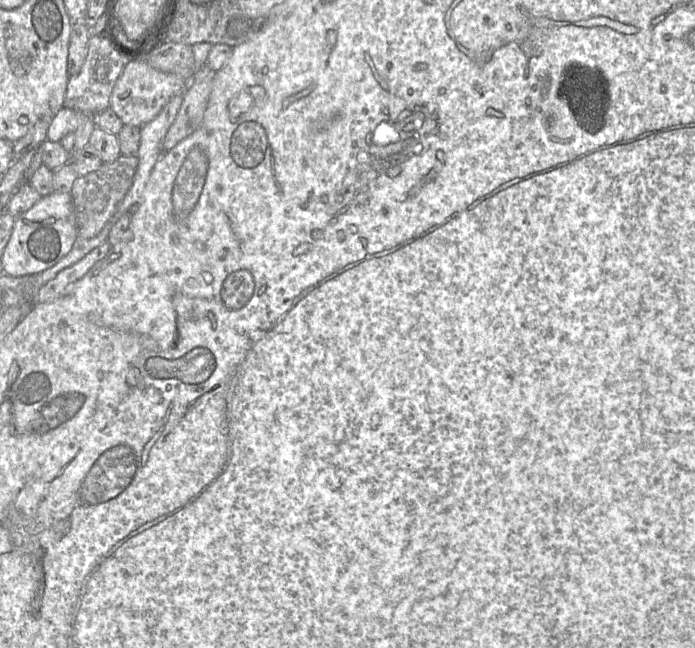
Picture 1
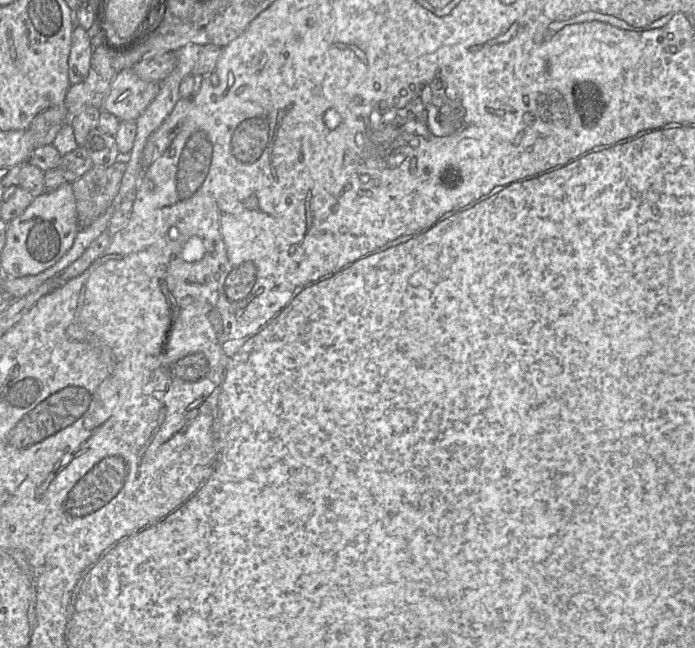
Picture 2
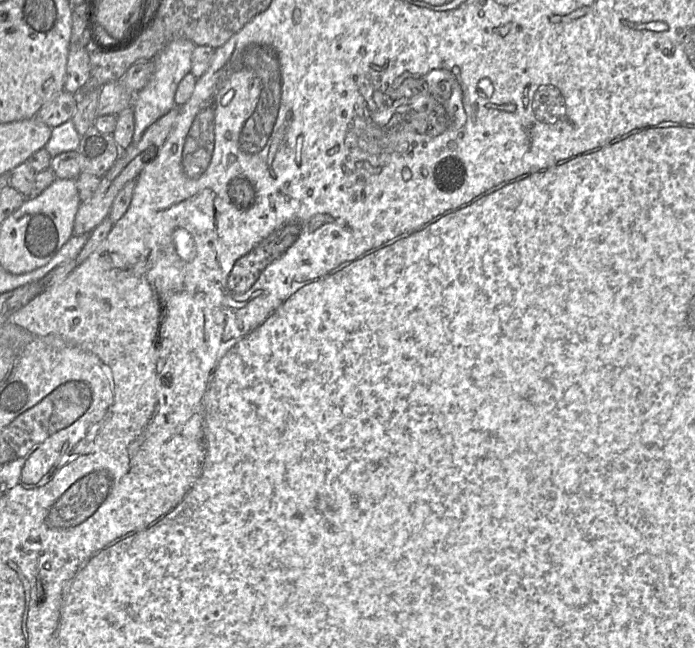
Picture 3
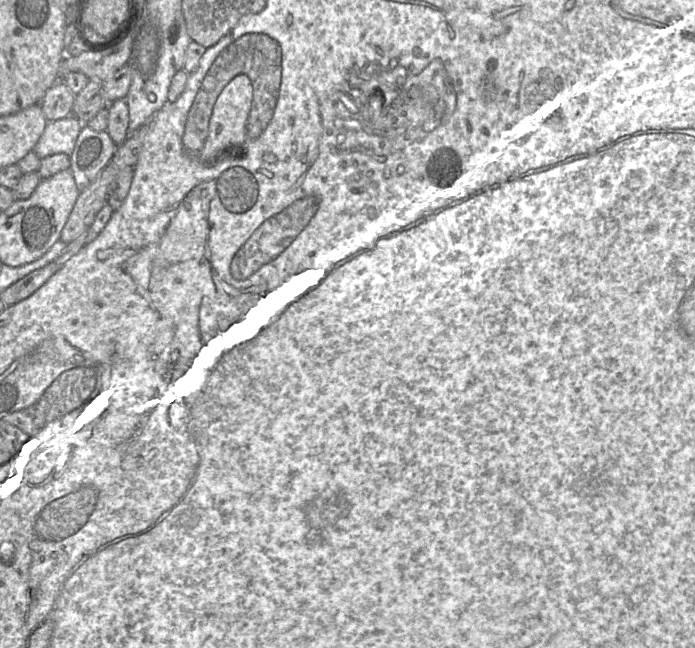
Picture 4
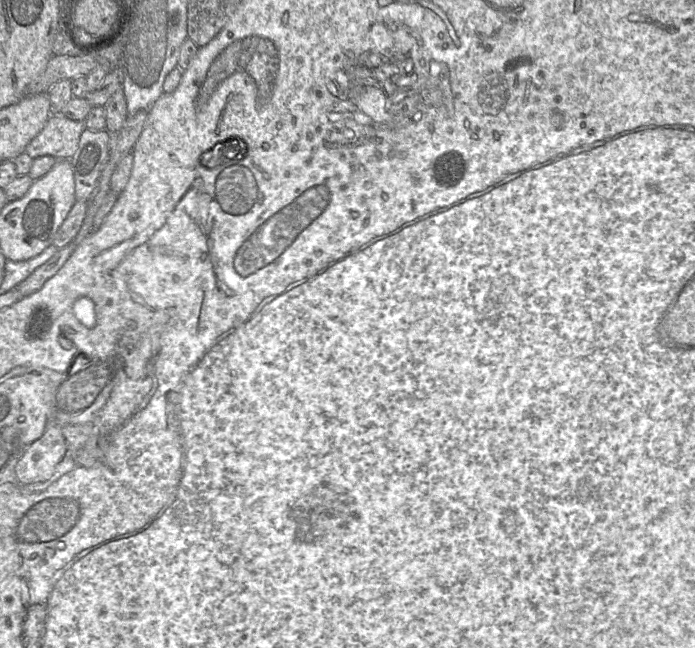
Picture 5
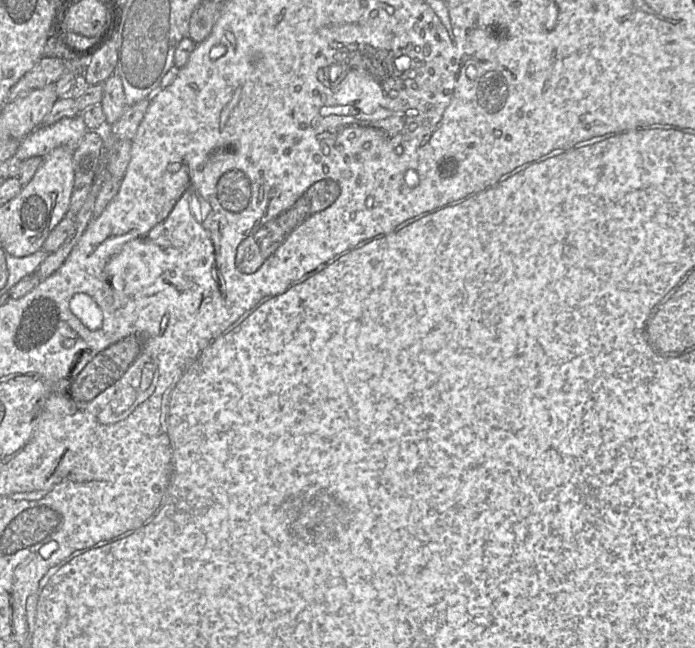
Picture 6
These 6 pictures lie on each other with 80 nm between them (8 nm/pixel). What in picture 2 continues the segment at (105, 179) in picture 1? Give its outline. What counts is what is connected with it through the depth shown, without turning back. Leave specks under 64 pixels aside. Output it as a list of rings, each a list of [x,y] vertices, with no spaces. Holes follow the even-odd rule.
[[[121,157],[107,167],[92,167],[72,184],[79,229],[90,226],[112,204],[117,195],[126,159]]]

